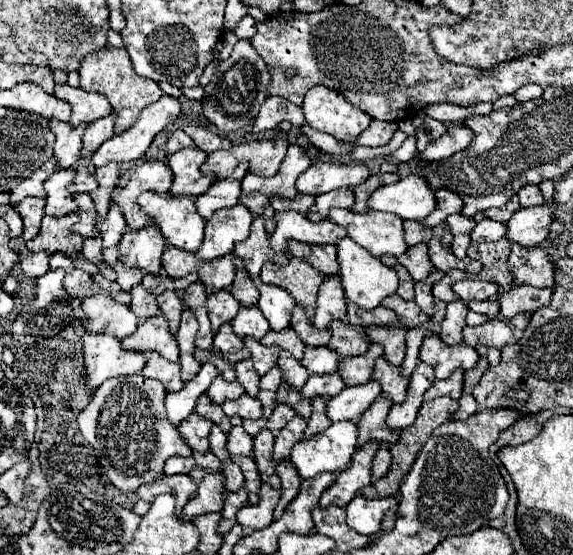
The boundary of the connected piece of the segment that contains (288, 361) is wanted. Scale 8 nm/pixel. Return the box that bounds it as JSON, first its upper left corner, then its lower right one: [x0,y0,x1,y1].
[278,351,310,389]

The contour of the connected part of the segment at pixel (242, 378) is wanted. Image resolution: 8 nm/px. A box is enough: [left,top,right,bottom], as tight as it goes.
[236,359,260,397]

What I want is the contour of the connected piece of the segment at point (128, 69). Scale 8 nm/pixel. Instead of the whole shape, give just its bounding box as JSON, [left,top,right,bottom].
[80,47,162,133]

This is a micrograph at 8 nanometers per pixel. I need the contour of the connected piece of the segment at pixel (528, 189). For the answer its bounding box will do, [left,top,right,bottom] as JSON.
[518,185,544,207]

